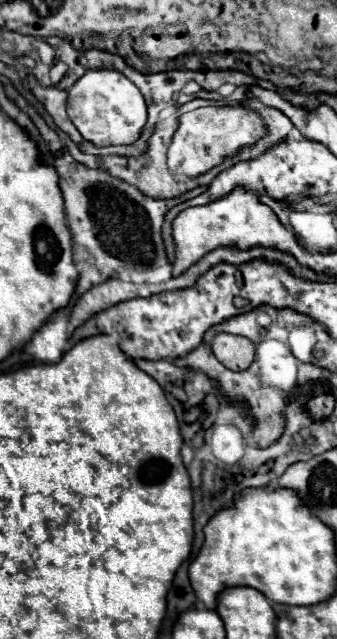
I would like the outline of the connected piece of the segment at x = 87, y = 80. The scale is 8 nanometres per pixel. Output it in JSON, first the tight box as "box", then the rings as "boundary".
{"box":[68,70,146,148],"boundary":[[[88,70],[68,90],[68,118],[84,140],[98,148],[134,144],[146,124],[146,102],[140,90],[116,70]]]}

